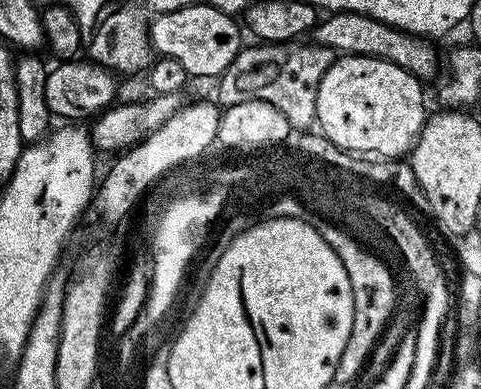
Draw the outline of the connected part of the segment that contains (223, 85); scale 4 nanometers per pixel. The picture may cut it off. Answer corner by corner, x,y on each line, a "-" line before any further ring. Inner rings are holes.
312,41
303,42
258,42
257,47
242,46
235,61
227,65
225,72
216,80
216,102
227,108
248,99
267,101
287,117
290,128
312,128
317,117
319,81
323,81
323,73
331,69
335,53
330,47
321,47

